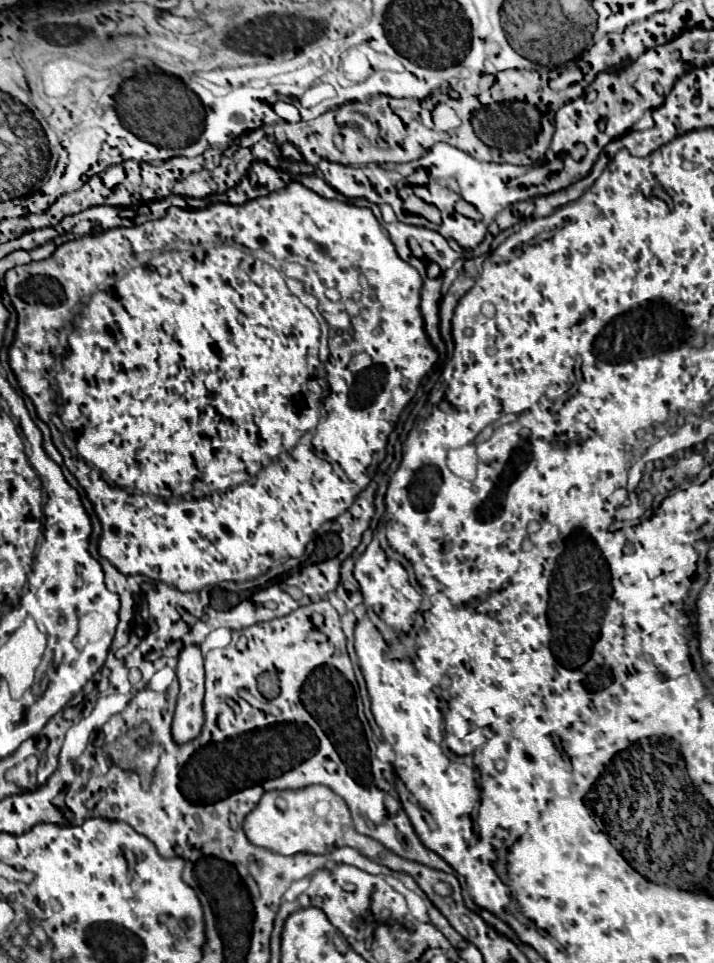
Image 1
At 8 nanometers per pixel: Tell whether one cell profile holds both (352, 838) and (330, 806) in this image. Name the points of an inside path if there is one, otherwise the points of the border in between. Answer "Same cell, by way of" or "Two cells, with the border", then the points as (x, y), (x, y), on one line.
Same cell, by way of (346, 818)

